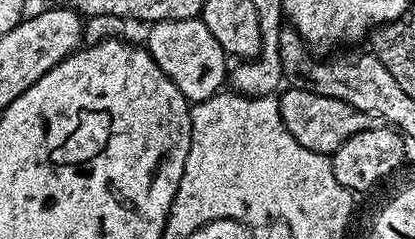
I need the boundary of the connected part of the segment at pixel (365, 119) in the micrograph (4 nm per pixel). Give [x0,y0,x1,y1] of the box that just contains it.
[278,87,374,157]

